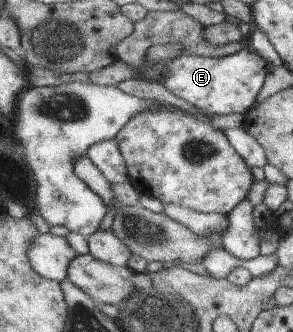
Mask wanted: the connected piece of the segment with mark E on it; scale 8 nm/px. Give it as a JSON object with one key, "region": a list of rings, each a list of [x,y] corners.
{"region":[[[244,47],[236,54],[221,57],[202,55],[170,59],[163,66],[161,82],[174,95],[208,114],[246,114],[264,88],[269,65],[256,51]]]}

